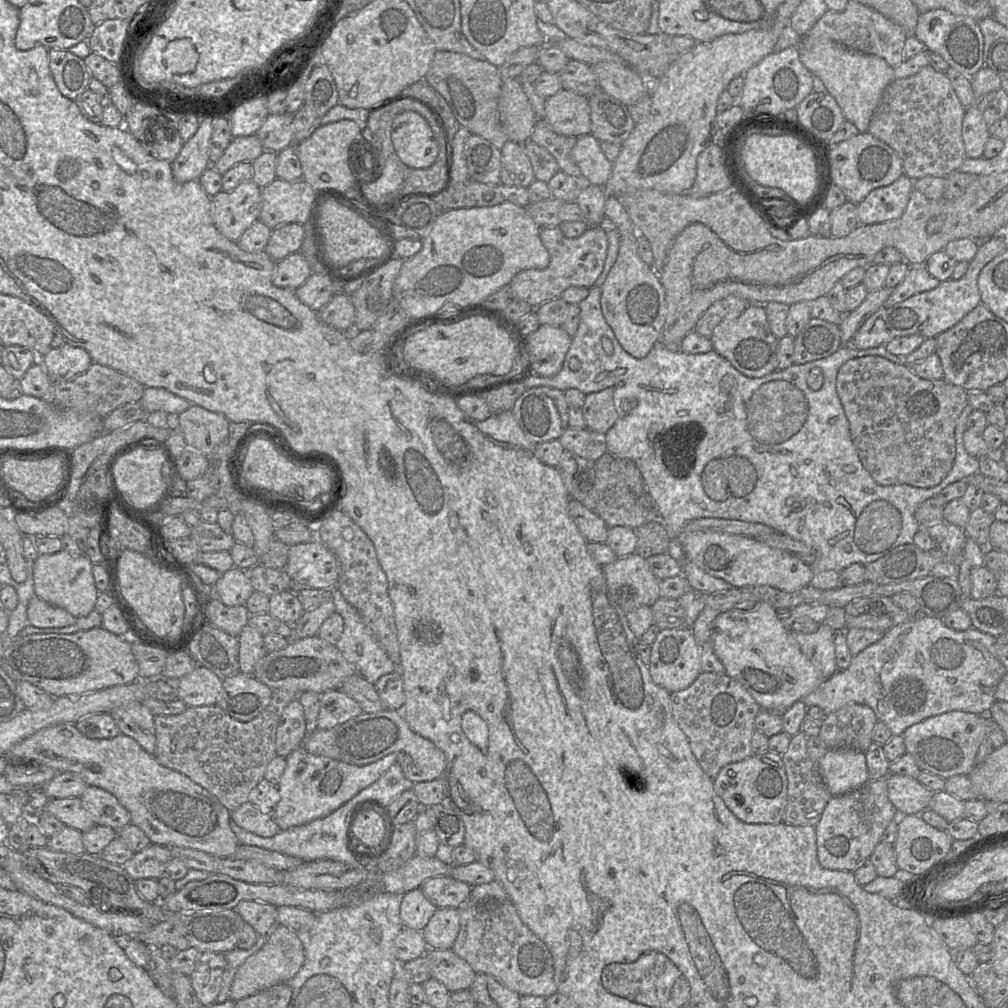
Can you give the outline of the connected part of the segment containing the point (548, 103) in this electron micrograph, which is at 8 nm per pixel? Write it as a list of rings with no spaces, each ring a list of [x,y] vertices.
[[[561,89],[545,99],[544,120],[553,131],[564,136],[580,137],[591,133],[588,98]]]

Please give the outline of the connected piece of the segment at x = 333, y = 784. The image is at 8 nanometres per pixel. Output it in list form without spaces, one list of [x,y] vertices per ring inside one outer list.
[[[300,746],[285,759],[286,767],[277,784],[280,800],[274,807],[275,822],[280,830],[304,825],[329,815],[378,780],[396,763],[397,754],[391,753],[373,763],[357,766],[313,755]]]

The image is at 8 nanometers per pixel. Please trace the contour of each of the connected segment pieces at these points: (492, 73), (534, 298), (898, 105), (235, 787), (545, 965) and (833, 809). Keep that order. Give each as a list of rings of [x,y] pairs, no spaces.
[[[437,50],[424,79],[444,97],[460,126],[467,128],[471,134],[488,140],[498,149],[509,141],[498,111],[503,83],[498,67],[462,53]]]
[[[605,224],[589,226],[587,230],[576,238],[567,238],[564,236],[560,227],[540,227],[539,236],[542,244],[547,249],[550,262],[544,269],[528,269],[519,272],[509,283],[512,300],[522,300],[537,308],[541,304],[561,298],[565,289],[571,286],[592,288],[595,281],[601,275],[605,260],[608,254],[608,238],[605,231]]]
[[[927,65],[912,76],[893,80],[886,87],[868,132],[897,153],[904,174],[911,180],[926,176],[946,178],[967,157],[962,139],[965,110],[946,73]]]
[[[273,689],[269,705],[263,712],[248,722],[241,722],[227,714],[220,706],[192,706],[177,715],[155,716],[157,761],[164,767],[189,777],[209,791],[230,812],[249,799],[249,793],[264,778],[269,762],[276,754],[276,730],[285,707],[300,693],[285,689]]]
[[[510,900],[483,904],[464,902],[457,909],[460,913],[460,930],[452,950],[464,959],[476,974],[491,975],[521,996],[547,998],[557,992],[551,952],[522,922]]]
[[[886,778],[868,780],[851,792],[832,796],[815,826],[817,859],[820,865],[830,870],[853,872],[870,857],[888,824],[898,817],[888,798]]]

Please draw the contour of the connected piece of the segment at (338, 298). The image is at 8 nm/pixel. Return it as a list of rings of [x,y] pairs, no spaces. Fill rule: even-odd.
[[[334,294],[318,314],[324,323],[341,331],[356,331],[354,329],[355,308],[348,294]]]

